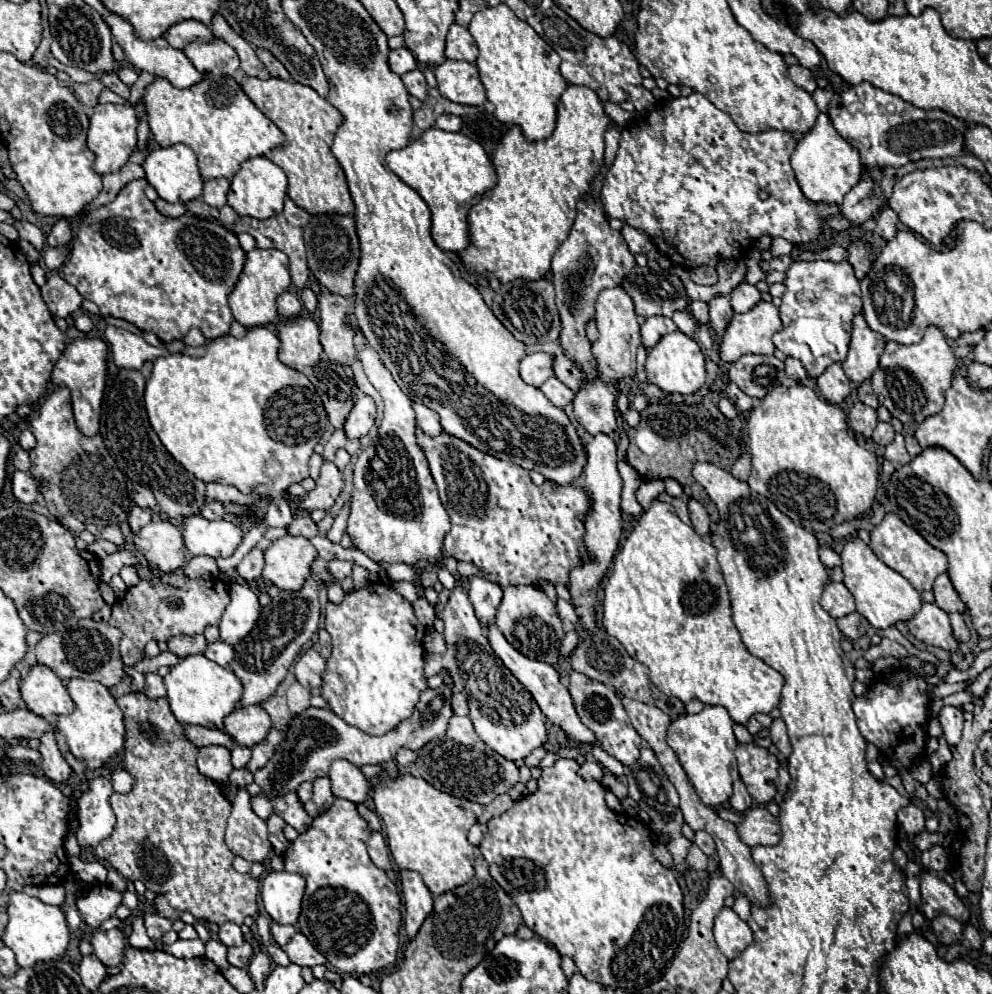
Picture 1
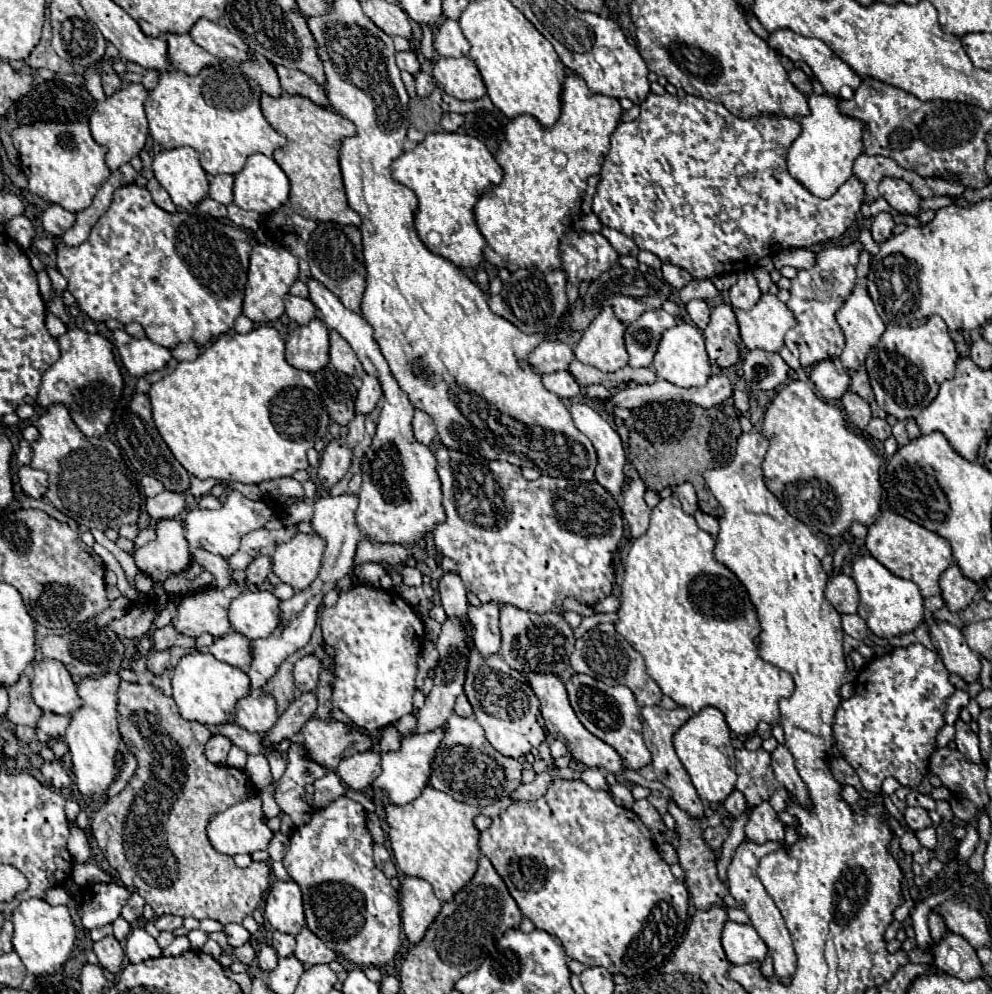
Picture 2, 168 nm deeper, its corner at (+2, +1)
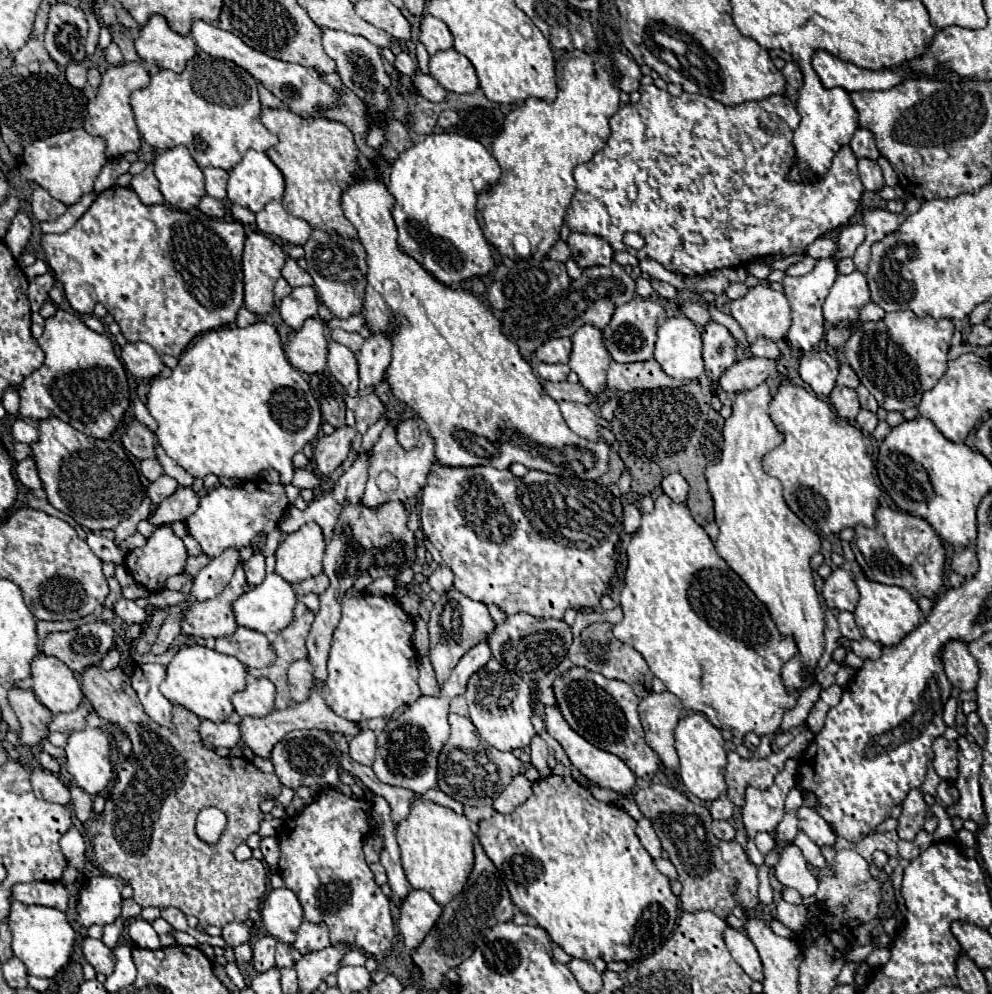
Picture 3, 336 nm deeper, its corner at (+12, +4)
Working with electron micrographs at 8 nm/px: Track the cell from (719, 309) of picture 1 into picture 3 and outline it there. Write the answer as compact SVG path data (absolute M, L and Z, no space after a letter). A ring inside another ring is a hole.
M710 320L702 326L702 344L706 376L718 380L720 374L736 362L736 340L726 326Z

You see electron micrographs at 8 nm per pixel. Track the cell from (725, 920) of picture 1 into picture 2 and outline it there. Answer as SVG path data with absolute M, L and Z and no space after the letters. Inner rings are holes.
M734 921L724 925L722 947L734 965L762 963L768 953L764 941L758 937L752 925L740 925Z

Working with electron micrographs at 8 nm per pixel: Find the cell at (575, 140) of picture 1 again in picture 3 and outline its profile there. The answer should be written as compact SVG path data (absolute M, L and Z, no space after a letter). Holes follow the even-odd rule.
M566 52L566 54L562 54L562 58L556 62L556 84L558 84L558 96L556 96L556 100L554 100L552 104L548 104L548 102L544 102L544 100L532 98L532 100L522 102L518 108L514 108L514 110L506 116L504 128L502 128L502 132L496 136L496 140L494 140L494 144L492 144L492 154L494 154L494 158L498 160L498 164L500 164L500 168L502 168L502 176L500 176L500 180L498 180L490 190L486 190L486 192L482 192L482 194L478 196L478 204L476 204L476 210L478 210L478 224L480 224L480 228L482 228L482 232L484 232L486 238L504 236L504 238L512 240L514 234L526 234L528 240L530 240L530 244L532 244L532 258L534 258L536 262L548 258L548 254L550 254L550 250L552 250L552 244L556 244L556 240L560 238L560 226L562 226L562 222L564 222L564 216L566 216L566 210L568 210L568 206L570 206L572 194L574 194L574 190L576 190L576 182L574 182L572 172L574 172L574 168L576 168L578 164L590 162L592 156L594 156L596 152L600 152L600 148L604 148L604 144L606 144L606 140L608 140L608 136L610 136L610 124L608 124L608 120L610 120L610 118L618 112L618 108L620 108L620 98L618 98L618 96L620 96L620 90L616 88L616 76L614 76L612 70L610 70L610 62L612 62L612 60L610 60L608 56L604 56L604 54L586 54L586 52Z

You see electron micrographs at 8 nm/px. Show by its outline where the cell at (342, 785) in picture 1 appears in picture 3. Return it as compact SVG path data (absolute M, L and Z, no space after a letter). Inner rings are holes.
M362 730L352 742L350 742L350 750L348 756L364 766L370 766L374 762L376 756L376 734L372 730Z

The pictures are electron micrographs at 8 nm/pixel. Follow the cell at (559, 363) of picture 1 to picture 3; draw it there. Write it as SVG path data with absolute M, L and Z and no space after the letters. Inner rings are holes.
M656 360L634 364L612 362L612 372L608 374L608 388L628 392L628 390L652 390L664 386L672 386L672 380L662 372Z

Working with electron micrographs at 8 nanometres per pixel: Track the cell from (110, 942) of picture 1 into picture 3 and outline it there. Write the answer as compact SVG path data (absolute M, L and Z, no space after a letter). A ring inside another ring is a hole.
M84 938L82 952L84 952L84 958L96 968L96 972L102 972L104 976L108 976L112 972L112 968L114 968L114 952L110 948L106 948L102 944L102 940Z

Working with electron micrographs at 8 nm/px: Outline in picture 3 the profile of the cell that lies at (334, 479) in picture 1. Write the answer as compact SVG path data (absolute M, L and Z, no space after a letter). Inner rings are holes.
M342 426L342 428L336 428L332 434L318 438L314 448L314 458L312 458L318 476L328 476L338 466L342 466L342 462L350 452L354 434L356 434L354 428Z

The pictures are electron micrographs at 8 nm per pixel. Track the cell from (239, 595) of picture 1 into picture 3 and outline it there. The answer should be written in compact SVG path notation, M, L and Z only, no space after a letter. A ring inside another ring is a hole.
M268 574L262 584L250 588L248 592L244 592L240 598L236 598L232 602L232 612L234 612L238 626L256 630L260 634L278 634L288 624L292 624L294 606L296 606L296 594L294 594L292 586L286 580L282 580L280 576Z

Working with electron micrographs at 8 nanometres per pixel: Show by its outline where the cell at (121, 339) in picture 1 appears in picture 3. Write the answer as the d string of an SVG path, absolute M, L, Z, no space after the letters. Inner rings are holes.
M134 342L120 348L120 360L124 362L124 368L138 380L154 378L162 372L164 362L160 354L146 342Z

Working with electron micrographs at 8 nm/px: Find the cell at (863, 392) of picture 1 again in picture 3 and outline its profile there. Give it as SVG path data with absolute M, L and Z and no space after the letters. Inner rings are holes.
M842 364L840 366L840 374L838 374L838 386L846 386L846 388L856 388L860 384L858 376L854 374L854 370L850 368L850 364Z

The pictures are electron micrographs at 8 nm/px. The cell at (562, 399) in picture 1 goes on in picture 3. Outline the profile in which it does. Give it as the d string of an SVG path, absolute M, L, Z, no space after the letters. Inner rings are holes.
M536 364L536 372L544 382L564 382L566 376L570 374L570 368L566 364Z

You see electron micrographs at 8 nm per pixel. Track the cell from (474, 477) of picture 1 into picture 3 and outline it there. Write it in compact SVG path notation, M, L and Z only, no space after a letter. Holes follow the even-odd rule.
M434 460L430 474L428 474L428 484L422 490L420 524L422 524L424 536L442 554L444 564L454 572L454 588L458 592L462 592L464 596L468 596L472 600L484 602L484 604L496 604L506 614L526 612L526 614L532 614L536 618L558 618L560 620L564 616L564 612L570 608L598 606L600 598L606 594L610 576L616 570L614 546L616 546L616 540L620 538L620 532L622 532L622 504L618 500L618 508L616 508L616 496L610 492L610 488L606 488L604 484L600 486L600 482L594 482L594 480L584 482L580 478L562 478L562 476L552 476L546 472L538 472L534 476L538 476L538 478L534 478L538 484L530 482L532 478L528 478L528 486L526 486L524 478L516 478L510 470L498 470L494 466L454 468L454 466L444 466L438 460Z

